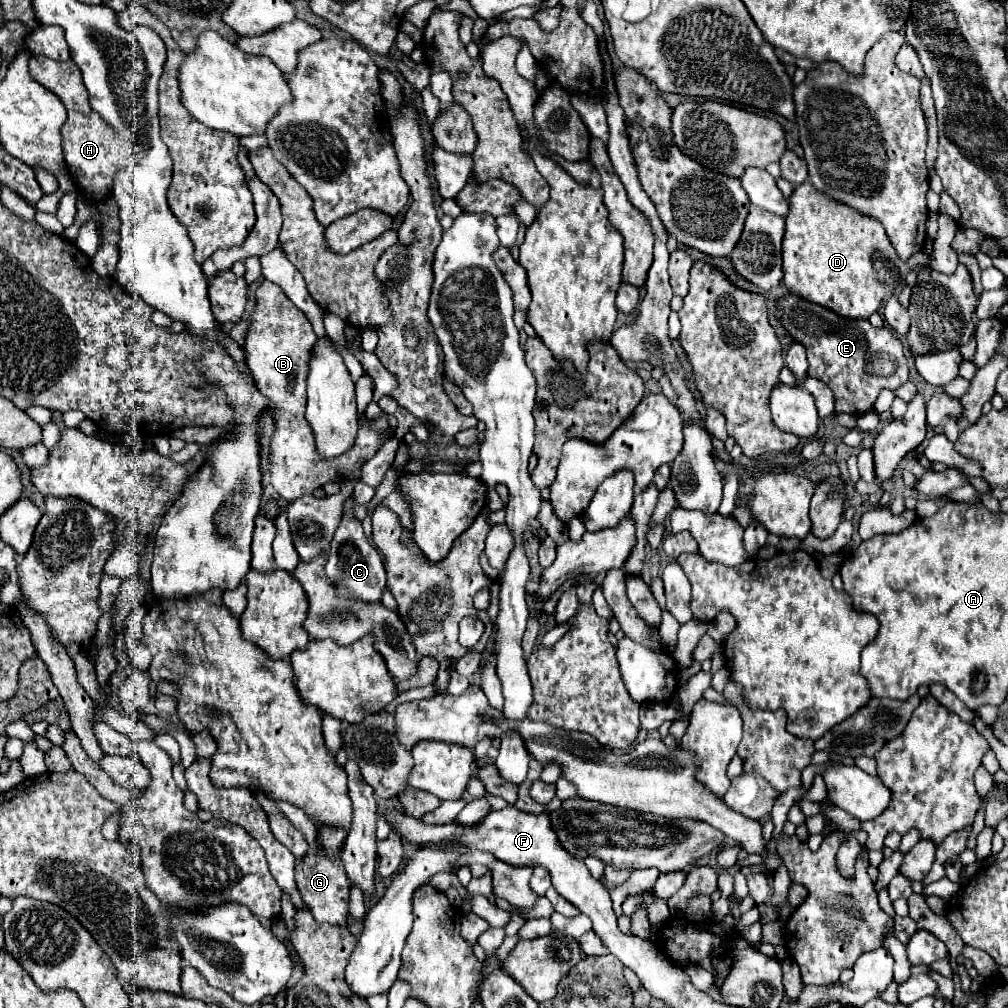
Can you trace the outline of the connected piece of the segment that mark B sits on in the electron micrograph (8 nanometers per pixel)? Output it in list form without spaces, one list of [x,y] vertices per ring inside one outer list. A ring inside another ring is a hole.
[[[263,280],[255,290],[255,312],[251,314],[251,324],[247,328],[247,338],[243,344],[245,360],[251,374],[257,380],[257,386],[269,400],[273,400],[275,412],[275,434],[271,442],[271,484],[279,492],[281,498],[293,502],[305,494],[313,494],[313,490],[321,488],[327,482],[343,482],[353,466],[367,462],[375,456],[381,446],[381,436],[387,430],[369,430],[359,428],[357,440],[349,452],[341,458],[321,460],[313,448],[313,432],[309,432],[309,424],[305,424],[305,386],[309,374],[309,352],[317,342],[317,336],[305,318],[305,314],[285,296],[285,292]]]

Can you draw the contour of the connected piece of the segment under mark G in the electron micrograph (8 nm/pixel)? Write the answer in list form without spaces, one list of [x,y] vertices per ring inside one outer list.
[[[307,852],[303,858],[295,860],[295,882],[297,890],[301,894],[301,900],[305,900],[305,906],[311,910],[313,918],[317,922],[327,922],[327,924],[337,924],[343,926],[347,922],[347,904],[349,904],[349,878],[345,876],[345,870],[341,868],[339,862],[333,858],[321,856],[317,852]]]

